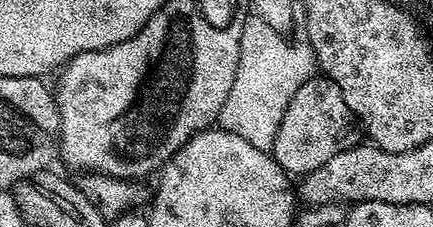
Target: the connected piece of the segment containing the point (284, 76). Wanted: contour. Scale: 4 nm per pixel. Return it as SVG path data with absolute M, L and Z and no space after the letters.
M248 19L239 43L239 61L225 106L221 106L218 127L245 138L254 148L270 149L274 145L287 107L305 79L299 52L265 20Z

